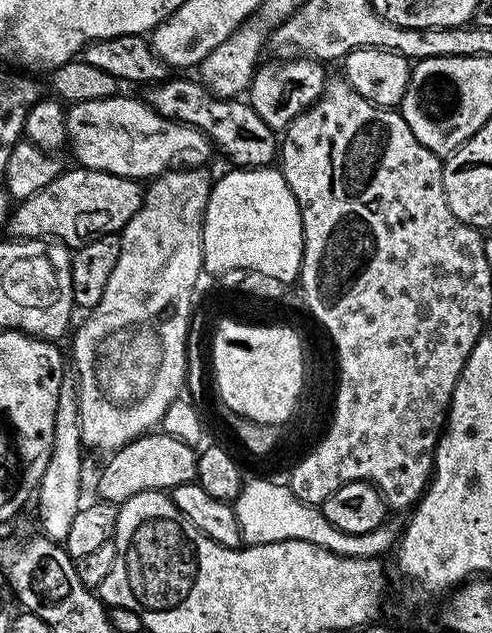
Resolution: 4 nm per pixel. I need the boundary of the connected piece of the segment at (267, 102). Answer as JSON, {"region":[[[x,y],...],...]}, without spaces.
{"region":[[[306,57],[271,62],[275,63],[264,62],[256,66],[251,86],[245,92],[245,99],[256,111],[257,116],[269,125],[269,129],[283,133],[296,117],[305,113],[305,109],[309,109],[319,100],[327,84],[329,72],[323,68],[326,66],[322,62]]]}

